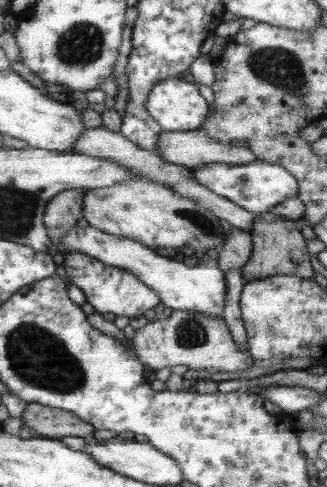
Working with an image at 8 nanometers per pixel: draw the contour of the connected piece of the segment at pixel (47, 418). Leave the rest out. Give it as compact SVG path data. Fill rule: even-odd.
M26 403L26 409L20 417L25 426L32 427L38 435L45 438L88 438L94 435L96 430L95 426L82 421L75 413L40 403Z

